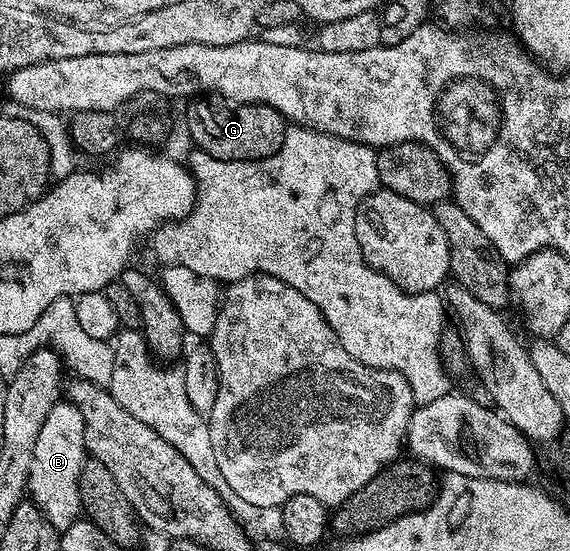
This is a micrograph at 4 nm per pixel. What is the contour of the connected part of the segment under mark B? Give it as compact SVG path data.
M69 400L56 402L37 436L37 448L33 448L33 464L27 484L30 501L41 508L45 520L49 520L49 524L53 524L57 531L67 530L73 523L80 521L83 505L79 481L87 457L85 420L81 412Z

